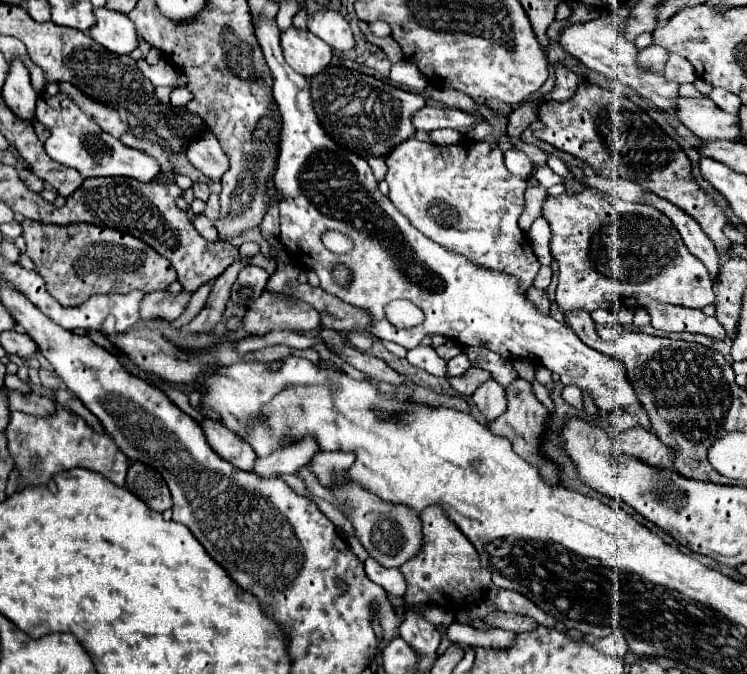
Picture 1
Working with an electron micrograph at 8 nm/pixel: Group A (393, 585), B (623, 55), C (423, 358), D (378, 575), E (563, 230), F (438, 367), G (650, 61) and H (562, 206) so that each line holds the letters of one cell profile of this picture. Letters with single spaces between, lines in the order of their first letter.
A D
B
C F
E H
G

